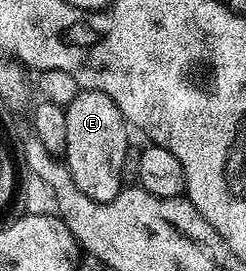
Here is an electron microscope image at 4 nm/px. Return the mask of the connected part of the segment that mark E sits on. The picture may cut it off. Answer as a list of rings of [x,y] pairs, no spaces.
[[[80,89],[79,95],[65,109],[67,111],[65,161],[71,179],[77,184],[77,188],[81,188],[81,192],[85,192],[85,196],[89,196],[89,200],[112,202],[125,186],[121,176],[121,164],[129,148],[128,123],[117,108],[117,104],[113,104],[109,96],[96,90]]]

